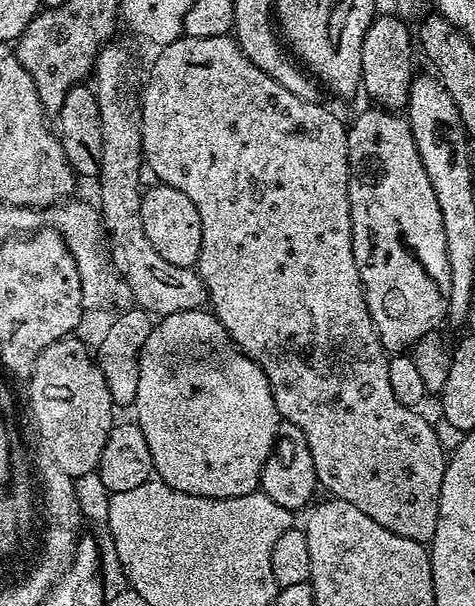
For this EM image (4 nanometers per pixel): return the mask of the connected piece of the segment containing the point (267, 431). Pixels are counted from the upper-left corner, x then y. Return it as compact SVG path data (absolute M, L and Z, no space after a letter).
M193 308L187 312L168 314L151 327L140 354L140 386L136 390L132 411L138 415L136 417L138 429L142 431L144 438L148 438L148 450L152 450L152 462L157 479L163 480L168 486L186 494L210 498L234 498L259 491L264 462L278 439L280 417L264 370L230 339L222 323L214 317L213 311Z

